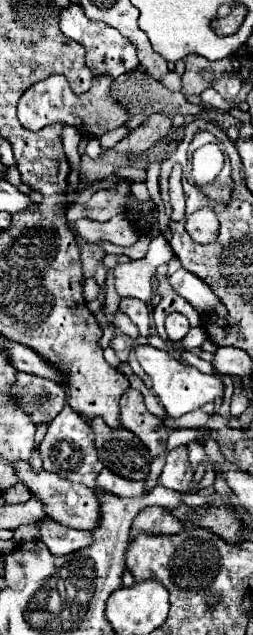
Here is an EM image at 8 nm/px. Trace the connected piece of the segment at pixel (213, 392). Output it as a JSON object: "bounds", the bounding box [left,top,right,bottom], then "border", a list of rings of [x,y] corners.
{"bounds":[134,345,226,417],"border":[[[138,345],[134,349],[134,355],[136,355],[138,363],[142,365],[142,369],[150,375],[154,393],[160,397],[160,401],[170,417],[182,417],[194,409],[200,409],[206,403],[212,403],[216,397],[224,397],[226,387],[224,387],[222,379],[204,375],[196,367],[174,359],[170,353],[166,353],[162,349],[154,349],[152,345]]]}

